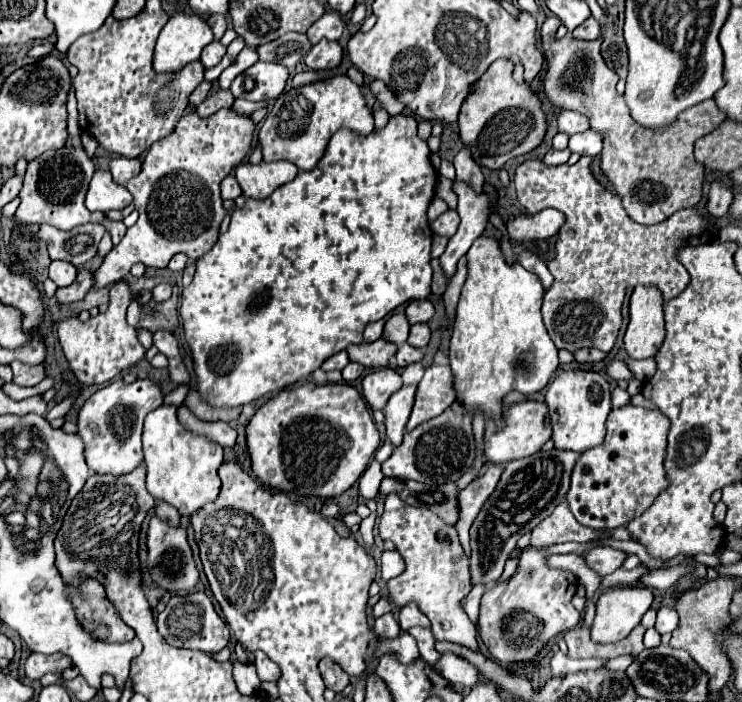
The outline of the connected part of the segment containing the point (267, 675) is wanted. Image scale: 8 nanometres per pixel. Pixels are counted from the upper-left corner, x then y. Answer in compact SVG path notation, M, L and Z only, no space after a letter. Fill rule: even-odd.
M256 651L254 653L254 665L256 665L256 671L258 671L258 677L260 681L276 681L280 677L280 669L274 661L270 661L262 651Z

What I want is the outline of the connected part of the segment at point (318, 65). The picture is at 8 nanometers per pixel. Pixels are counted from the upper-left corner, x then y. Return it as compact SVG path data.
M322 39L318 45L314 45L310 49L304 63L312 71L330 71L330 69L336 69L342 63L342 55L344 55L342 47L336 41Z

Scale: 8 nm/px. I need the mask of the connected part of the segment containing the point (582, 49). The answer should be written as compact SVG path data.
M552 15L546 17L540 29L542 53L548 65L546 75L542 79L544 95L554 107L586 115L590 127L602 135L604 149L600 155L600 169L622 199L626 213L638 223L654 225L680 209L694 207L702 199L704 183L704 167L696 163L692 155L694 141L714 131L724 119L720 117L714 99L706 99L682 111L672 125L660 131L642 129L630 117L622 95L616 93L618 75L608 69L600 55L602 37L594 41L580 41L570 35L556 39L554 31L558 29L558 25L558 17Z

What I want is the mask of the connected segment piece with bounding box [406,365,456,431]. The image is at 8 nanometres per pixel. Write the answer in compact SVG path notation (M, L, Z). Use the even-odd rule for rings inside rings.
M430 365L424 371L424 377L416 389L416 401L412 407L412 415L408 419L406 431L412 431L426 419L440 415L450 403L454 403L454 389L452 389L452 371L448 365Z

